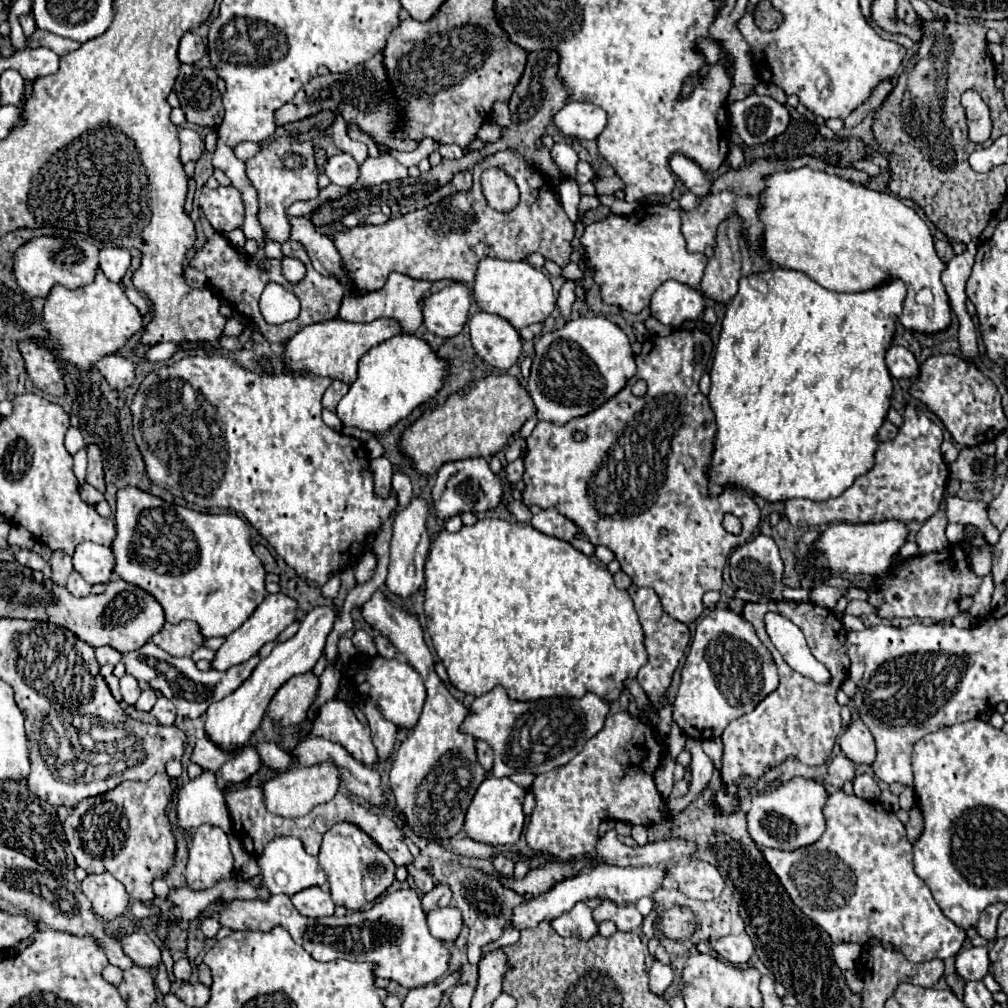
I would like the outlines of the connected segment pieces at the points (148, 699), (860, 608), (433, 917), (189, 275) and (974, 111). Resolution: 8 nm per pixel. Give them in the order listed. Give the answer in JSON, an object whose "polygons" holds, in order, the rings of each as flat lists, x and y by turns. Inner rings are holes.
{"polygons":[[[149,688,149,690,143,690,143,692,141,692,141,696,139,696,135,708,137,708,137,710,145,710,145,712,149,712,149,710,153,708,155,702,157,702,157,694,155,694,153,688]],[[851,600,849,606,847,606,847,610,845,610,845,614,851,614,851,616,861,616,876,612,877,610,874,606,867,601,861,600]],[[445,906,445,908,435,908,433,912,427,914,427,926,431,934,443,942,451,942,459,936,463,918,459,908,455,906]],[[185,266,185,278,193,288,205,288,207,286,205,274,197,272,197,268,193,268,193,266]],[[967,90,961,96,961,104,967,112,967,122,969,122,969,138,973,142,985,142,991,134,991,118,989,118,989,108,981,100,981,96,973,90]]]}

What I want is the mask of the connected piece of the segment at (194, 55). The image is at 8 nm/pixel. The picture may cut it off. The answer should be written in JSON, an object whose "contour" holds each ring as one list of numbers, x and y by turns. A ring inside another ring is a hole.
{"contour":[[187,32,179,42,179,60,183,64,197,64,205,56,205,52,205,42,193,32]]}

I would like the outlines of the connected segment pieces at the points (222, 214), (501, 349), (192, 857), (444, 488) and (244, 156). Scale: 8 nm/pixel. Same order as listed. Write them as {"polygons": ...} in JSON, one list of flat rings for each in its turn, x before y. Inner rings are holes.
{"polygons":[[[233,184,219,186,217,190,203,188,199,202,211,226,221,234,243,226,245,204,241,200,241,190,237,190]],[[477,312,469,320,471,344,475,352,491,366,509,370,521,354,519,332,503,318,487,312]],[[201,824,189,844,185,878,191,890,207,890,219,880,235,876,227,834,211,824]],[[467,458,467,460,455,460,455,462,443,464,437,470,437,482,431,494,433,494,437,516,447,520,461,512,485,512,485,510,495,508,501,502,503,488,505,488,505,482,489,470,487,460]],[[242,142,234,149,237,158,246,161,259,151,260,145,255,142]]]}

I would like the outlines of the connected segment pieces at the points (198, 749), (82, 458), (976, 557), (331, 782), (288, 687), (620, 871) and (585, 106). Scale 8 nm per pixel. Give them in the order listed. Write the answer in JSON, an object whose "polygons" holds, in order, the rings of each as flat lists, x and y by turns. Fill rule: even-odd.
{"polygons":[[[199,738,193,752,191,752,191,762,193,764,199,764,201,768,209,768,213,772,219,770,229,758,233,758,233,754,225,754,209,738]],[[81,448,81,450,75,454,75,468,73,468,79,484,85,484,85,468,87,468,87,450]],[[985,544,977,550,977,554,971,554,969,566,971,566,973,574,977,574,977,576,989,574,991,572,991,544]],[[325,762,325,764,307,766,307,768,297,766,263,784,265,804,267,804,267,810,279,816,289,816,289,818,305,816,313,806,329,802,337,794,339,784,341,784,341,770,335,764]],[[313,672,289,678,273,696,267,714,281,726,301,724,317,698,319,678]],[[599,864,595,866,591,872,583,872,571,880,563,880,561,884,557,884,553,890,549,890,547,894,533,898,533,900,525,900,521,906,515,908,513,916,511,916,511,926,523,930,529,926,537,926,541,920,553,920,557,916,561,916,563,912,571,910,573,904,587,900,587,898,609,898,615,904,635,904,639,898,643,896,651,896,653,892,657,892,657,888,661,888,665,880,665,868,663,866,639,866,639,868,617,868,617,866,609,866,609,864]],[[567,102,553,120,565,136,595,140,605,130,607,112,589,102]]]}

